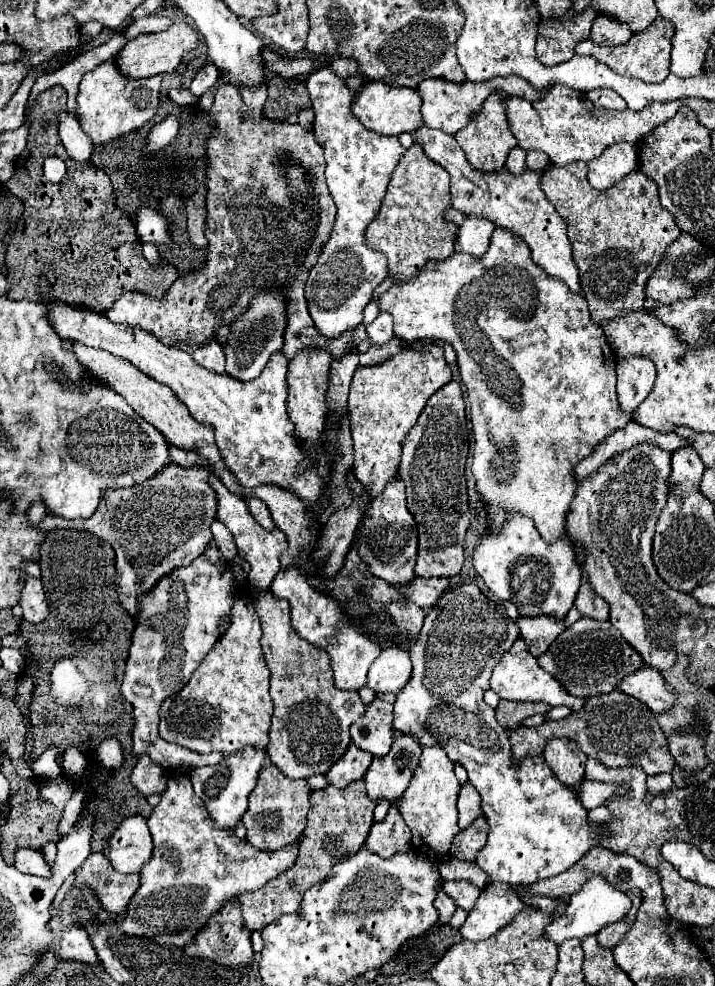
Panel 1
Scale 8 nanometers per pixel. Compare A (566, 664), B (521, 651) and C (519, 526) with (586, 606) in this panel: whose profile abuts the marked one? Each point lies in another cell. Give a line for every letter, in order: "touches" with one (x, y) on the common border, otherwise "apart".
A: touches (595, 619)
B: apart
C: touches (577, 592)

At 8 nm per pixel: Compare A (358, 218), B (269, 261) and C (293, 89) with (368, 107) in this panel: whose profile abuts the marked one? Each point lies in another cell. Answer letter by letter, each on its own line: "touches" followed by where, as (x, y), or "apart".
A: touches (364, 125)
B: apart
C: apart

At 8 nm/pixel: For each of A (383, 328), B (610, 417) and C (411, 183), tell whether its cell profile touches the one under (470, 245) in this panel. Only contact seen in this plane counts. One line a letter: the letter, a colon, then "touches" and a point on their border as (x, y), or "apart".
A: apart
B: touches (484, 253)
C: touches (457, 238)

